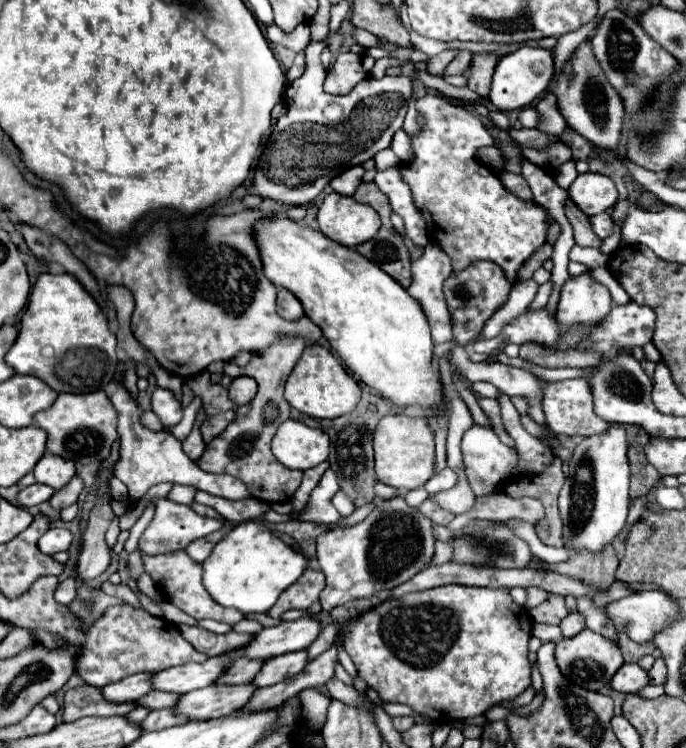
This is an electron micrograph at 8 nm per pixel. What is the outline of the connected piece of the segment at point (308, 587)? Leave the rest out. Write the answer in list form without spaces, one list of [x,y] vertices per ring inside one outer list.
[[[306,567],[306,571],[302,573],[302,579],[298,579],[298,583],[288,587],[280,595],[274,607],[268,611],[268,615],[277,619],[291,609],[308,609],[318,601],[322,589],[324,589],[324,573],[318,573],[312,567]]]

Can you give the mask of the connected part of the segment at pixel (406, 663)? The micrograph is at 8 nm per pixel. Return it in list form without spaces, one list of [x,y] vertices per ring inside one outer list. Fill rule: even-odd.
[[[442,585],[442,587],[434,587],[428,591],[420,591],[420,593],[408,593],[402,599],[388,599],[378,603],[376,607],[362,611],[354,617],[350,617],[346,621],[346,625],[350,627],[350,631],[344,633],[344,647],[348,651],[348,655],[352,655],[352,661],[358,669],[358,675],[378,693],[378,697],[386,703],[402,703],[412,707],[416,713],[434,719],[434,711],[440,713],[442,717],[448,717],[452,721],[464,721],[468,717],[478,717],[484,715],[492,705],[498,705],[500,701],[508,701],[508,699],[516,699],[520,693],[524,693],[530,685],[530,673],[532,673],[532,665],[528,661],[528,639],[532,635],[532,617],[528,613],[528,609],[516,605],[510,597],[508,589],[486,589],[486,587],[466,587],[466,585]]]

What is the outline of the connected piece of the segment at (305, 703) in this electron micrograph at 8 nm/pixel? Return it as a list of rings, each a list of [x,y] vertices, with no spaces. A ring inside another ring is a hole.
[[[304,689],[304,691],[300,691],[298,697],[302,701],[304,721],[316,725],[320,731],[320,727],[326,723],[326,709],[330,705],[330,697],[318,689]]]

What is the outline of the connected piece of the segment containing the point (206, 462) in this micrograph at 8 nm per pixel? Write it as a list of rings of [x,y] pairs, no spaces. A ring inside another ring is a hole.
[[[282,337],[272,347],[264,349],[260,353],[254,353],[246,367],[238,367],[234,361],[224,363],[226,375],[230,375],[230,377],[248,375],[248,377],[256,379],[258,393],[246,407],[242,407],[242,409],[248,409],[248,413],[242,413],[242,411],[238,411],[240,407],[236,407],[236,419],[216,439],[212,439],[206,445],[204,455],[198,459],[200,469],[204,469],[208,473],[228,473],[228,475],[242,479],[246,483],[248,491],[256,499],[267,503],[290,501],[302,483],[302,471],[282,467],[282,463],[278,463],[278,459],[274,459],[274,455],[270,451],[270,441],[272,441],[276,429],[286,419],[290,419],[290,405],[284,399],[284,383],[286,383],[286,377],[290,375],[290,371],[294,369],[296,361],[300,359],[304,347],[306,347],[306,343],[300,337],[292,337],[292,339]]]

